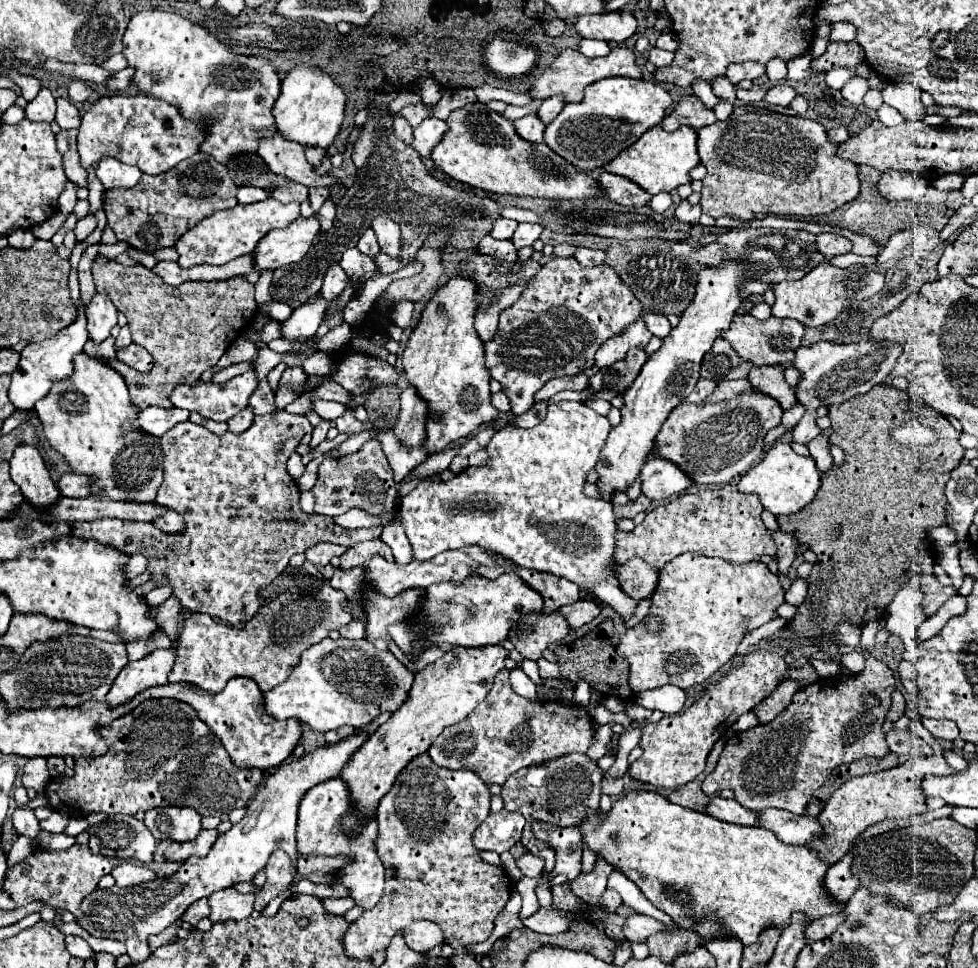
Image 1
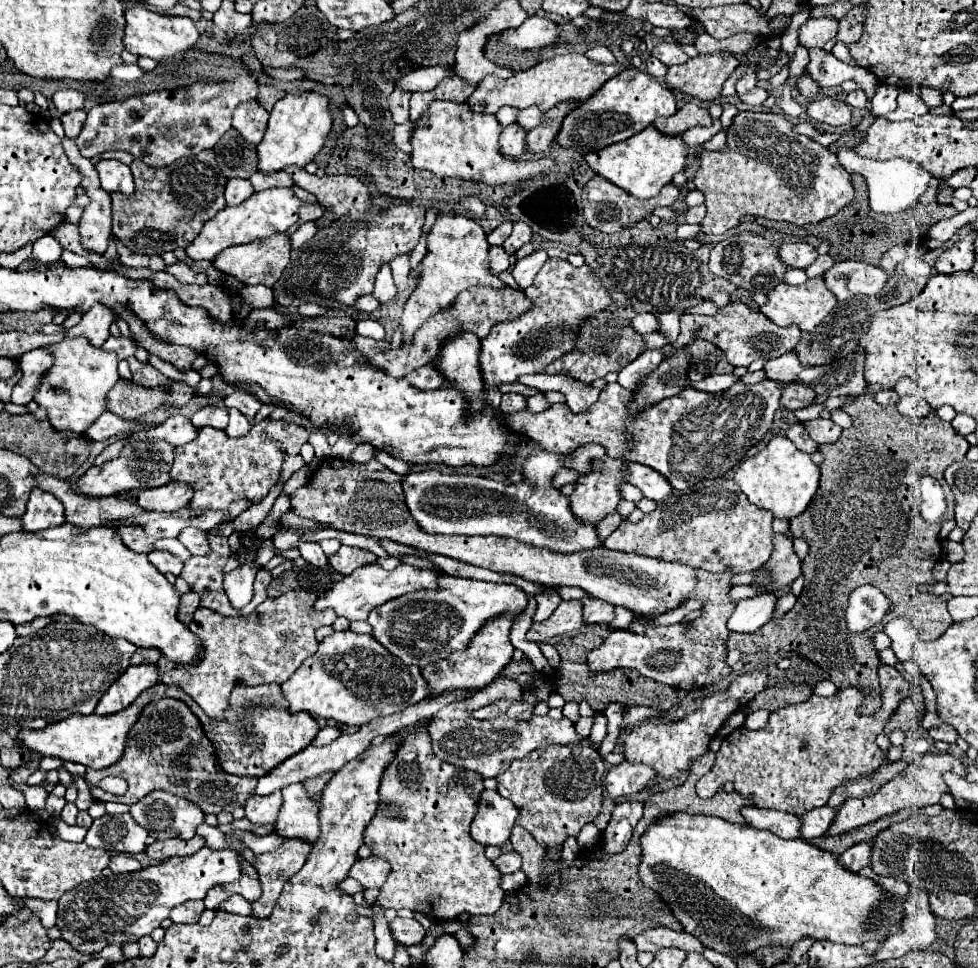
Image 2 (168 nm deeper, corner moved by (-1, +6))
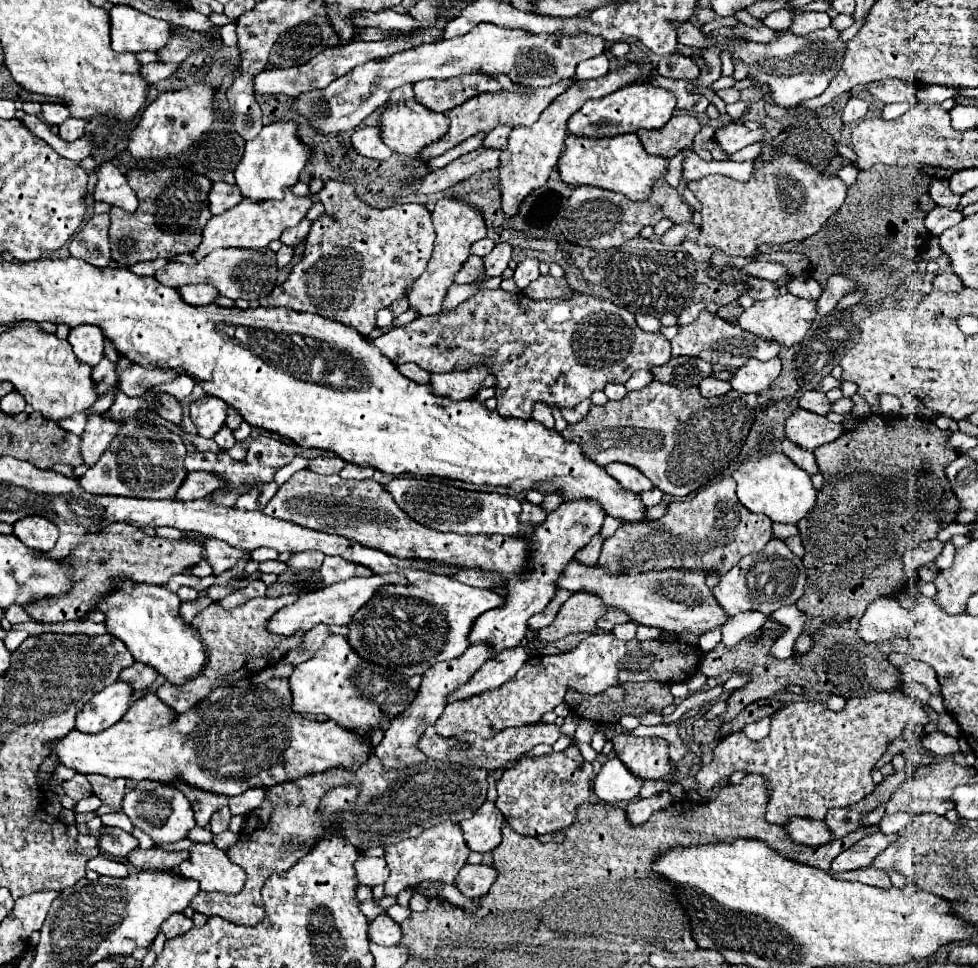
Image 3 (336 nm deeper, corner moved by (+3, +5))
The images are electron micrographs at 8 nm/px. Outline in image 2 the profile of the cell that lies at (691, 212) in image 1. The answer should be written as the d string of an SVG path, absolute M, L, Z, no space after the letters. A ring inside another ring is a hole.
M696 205L696 207L688 207L688 211L684 213L684 221L686 223L700 223L706 215L706 207L704 205Z

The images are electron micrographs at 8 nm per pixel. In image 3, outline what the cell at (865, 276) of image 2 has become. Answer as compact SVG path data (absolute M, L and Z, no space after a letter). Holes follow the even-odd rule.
M832 276L832 278L828 280L826 290L822 292L822 296L820 296L818 302L816 302L816 312L818 312L820 316L832 312L834 306L836 306L836 302L838 302L842 296L846 296L846 294L850 294L850 292L854 292L854 290L856 290L856 282L854 282L854 280L850 280L850 278L846 278L846 276Z

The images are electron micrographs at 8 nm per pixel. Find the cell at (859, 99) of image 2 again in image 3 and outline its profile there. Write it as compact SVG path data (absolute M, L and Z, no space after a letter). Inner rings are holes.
M850 98L848 104L844 106L842 110L842 122L844 124L852 124L852 122L858 122L866 116L866 110L868 110L868 104L860 98Z

